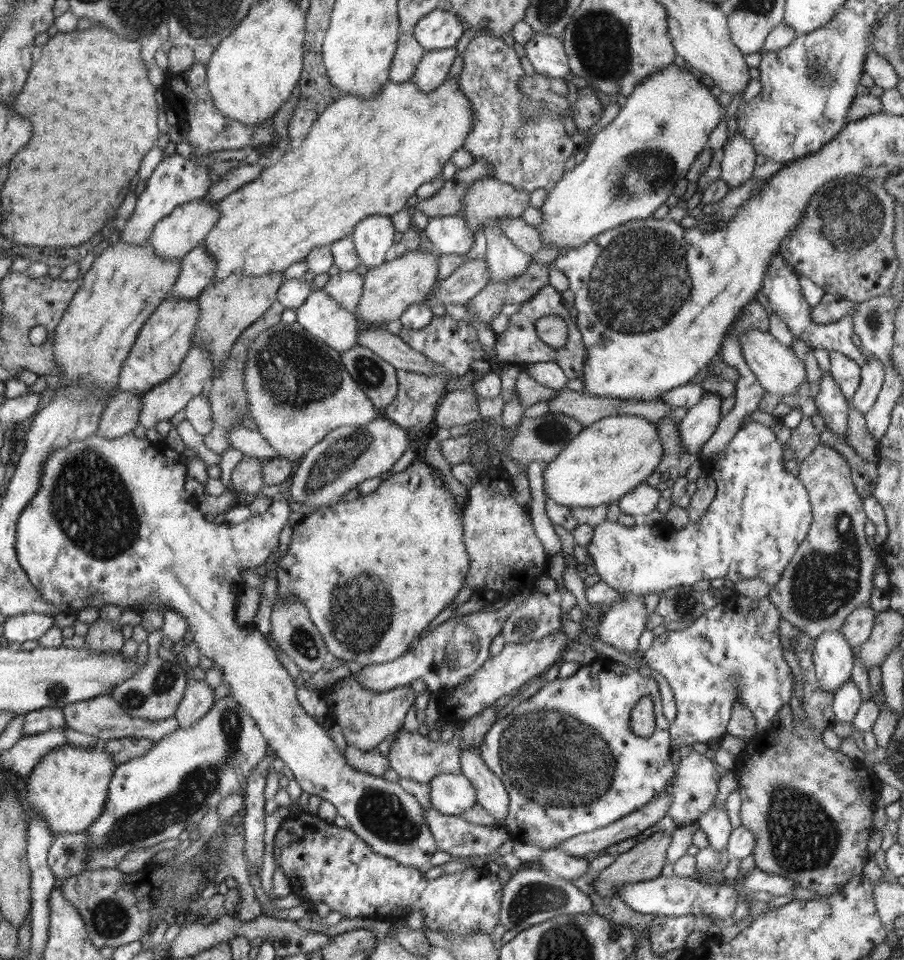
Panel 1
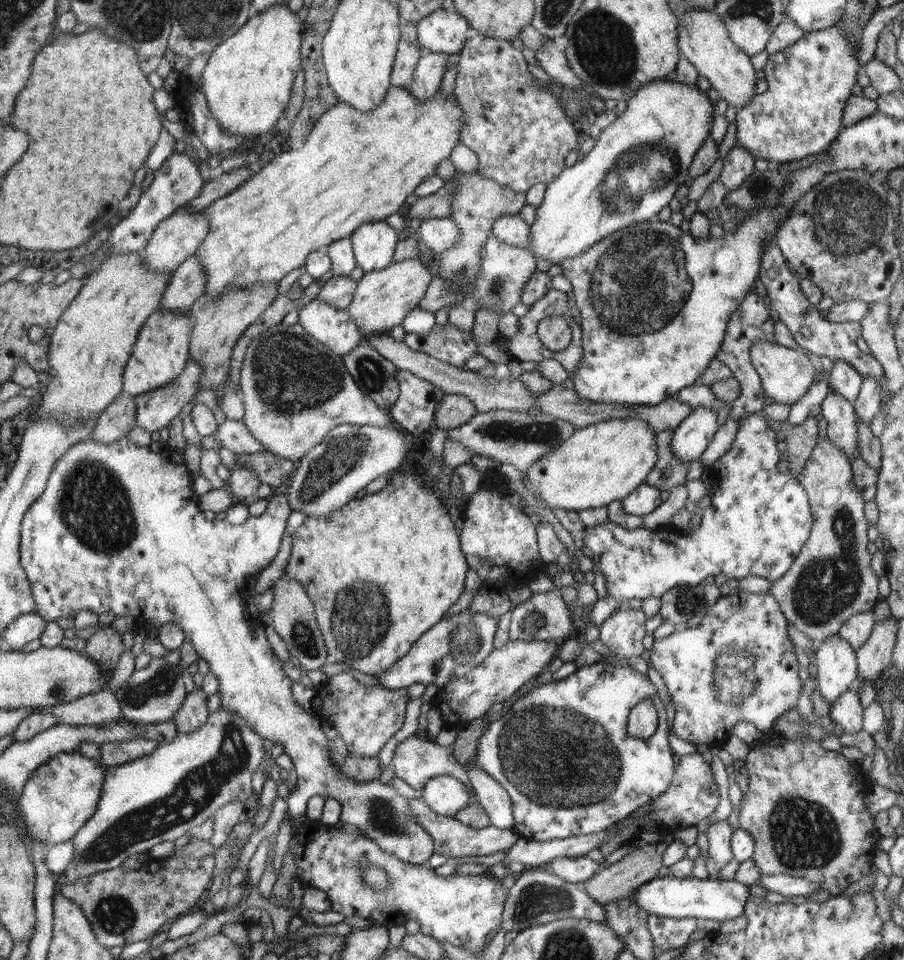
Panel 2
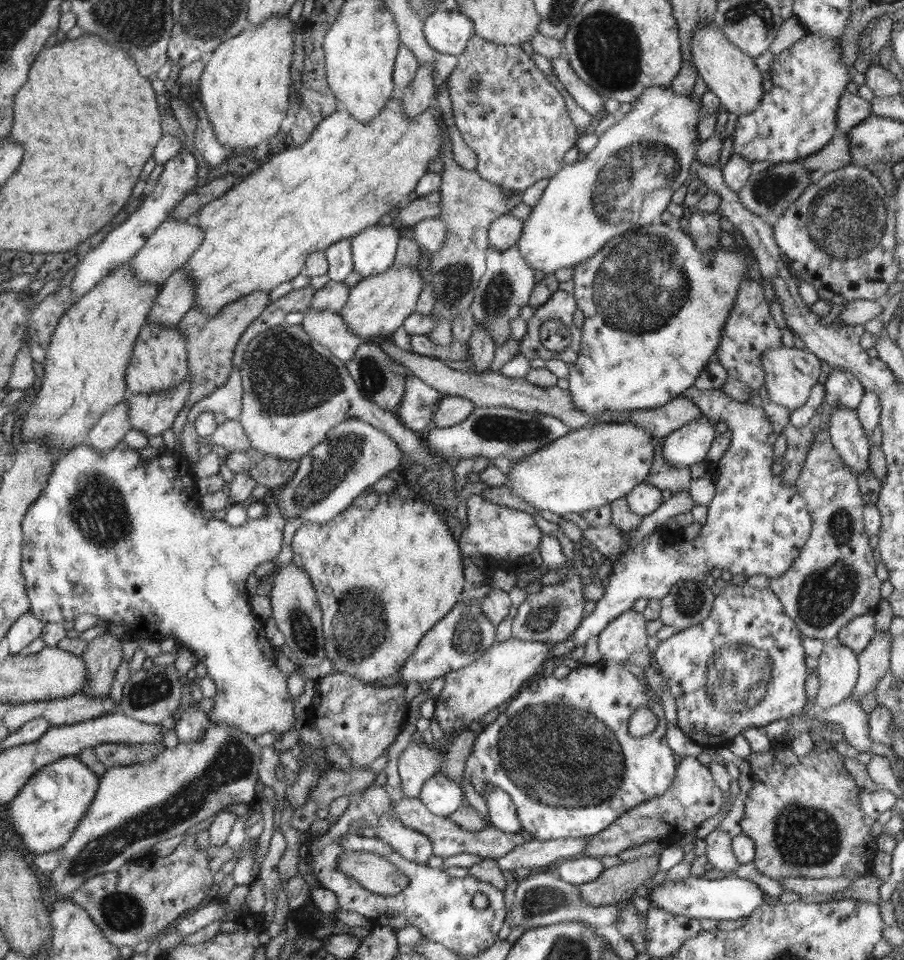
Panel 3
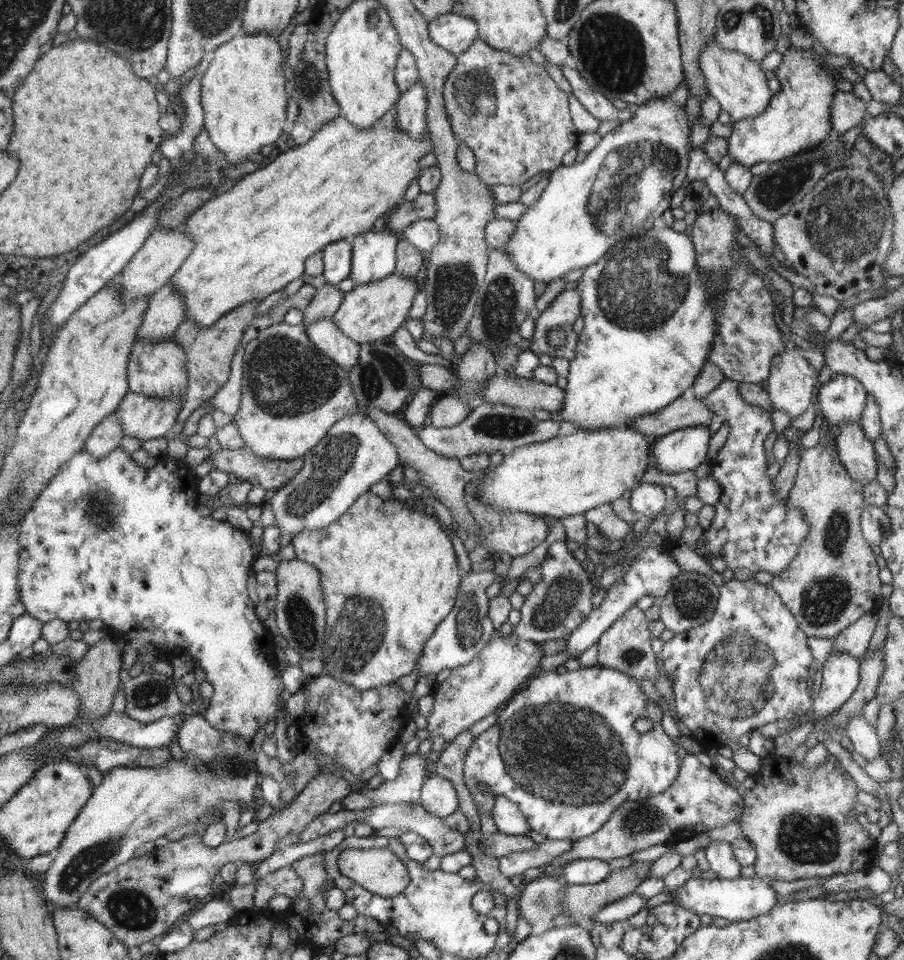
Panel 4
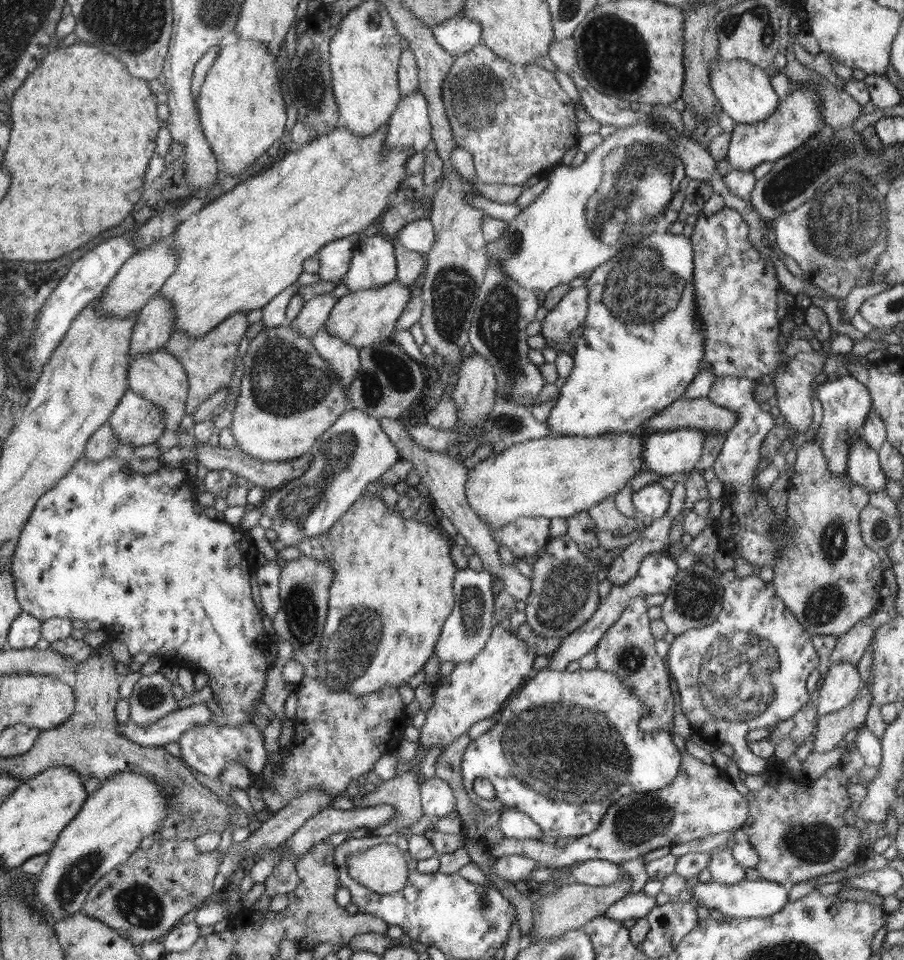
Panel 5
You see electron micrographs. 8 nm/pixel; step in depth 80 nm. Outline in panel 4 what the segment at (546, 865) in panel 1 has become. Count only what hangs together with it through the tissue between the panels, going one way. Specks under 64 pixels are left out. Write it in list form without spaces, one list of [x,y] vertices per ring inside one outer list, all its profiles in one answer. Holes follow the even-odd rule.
[[[600,859],[571,860],[563,869],[568,884],[587,885],[602,882],[607,877],[609,862]]]

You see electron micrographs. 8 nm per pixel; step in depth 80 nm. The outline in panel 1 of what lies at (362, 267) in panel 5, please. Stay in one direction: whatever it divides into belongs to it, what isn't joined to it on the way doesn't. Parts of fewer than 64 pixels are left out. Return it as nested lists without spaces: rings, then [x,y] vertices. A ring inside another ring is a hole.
[[[388,216],[362,218],[354,226],[351,240],[355,246],[360,264],[368,269],[376,268],[389,260],[389,252],[394,246],[396,230]]]

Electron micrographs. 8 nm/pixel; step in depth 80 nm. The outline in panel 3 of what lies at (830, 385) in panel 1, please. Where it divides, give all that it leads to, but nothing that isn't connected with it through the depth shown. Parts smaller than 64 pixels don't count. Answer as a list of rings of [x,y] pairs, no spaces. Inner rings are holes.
[[[838,407],[825,412],[828,421],[831,443],[846,463],[846,466],[857,476],[869,469],[870,440],[859,418],[857,411]]]

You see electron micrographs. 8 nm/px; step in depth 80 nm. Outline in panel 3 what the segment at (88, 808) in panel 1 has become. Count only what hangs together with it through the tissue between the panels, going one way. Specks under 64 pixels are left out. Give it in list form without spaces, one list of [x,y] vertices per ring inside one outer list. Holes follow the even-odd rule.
[[[60,757],[56,762],[42,766],[20,789],[16,798],[9,802],[6,810],[8,819],[3,820],[2,829],[15,830],[20,847],[28,850],[29,854],[36,856],[61,849],[86,814],[98,789],[98,782],[96,774],[77,757]]]

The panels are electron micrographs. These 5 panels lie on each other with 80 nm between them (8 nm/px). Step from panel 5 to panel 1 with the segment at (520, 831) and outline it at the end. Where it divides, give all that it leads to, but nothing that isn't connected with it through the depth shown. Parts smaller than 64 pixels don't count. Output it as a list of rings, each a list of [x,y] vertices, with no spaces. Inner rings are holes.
[[[466,748],[459,755],[461,774],[474,786],[476,800],[497,820],[497,826],[504,826],[508,816],[509,794],[502,782],[488,770],[479,748]]]

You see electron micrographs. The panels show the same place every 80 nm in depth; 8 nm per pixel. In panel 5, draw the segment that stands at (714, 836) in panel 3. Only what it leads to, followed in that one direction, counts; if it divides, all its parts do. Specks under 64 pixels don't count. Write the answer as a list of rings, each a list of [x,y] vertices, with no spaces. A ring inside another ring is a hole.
[[[718,847],[711,852],[707,868],[714,882],[731,885],[738,884],[746,878],[745,868],[736,862],[730,849]]]

